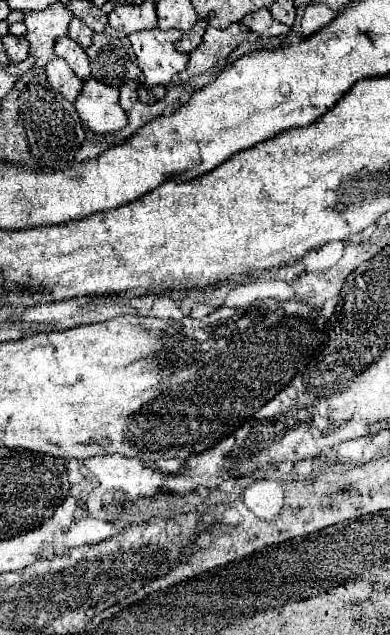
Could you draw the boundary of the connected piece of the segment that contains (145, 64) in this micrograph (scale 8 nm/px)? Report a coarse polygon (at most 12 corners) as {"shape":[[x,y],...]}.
{"shape":[[181,31],[129,37],[147,87],[169,85],[189,55],[175,49]]}

